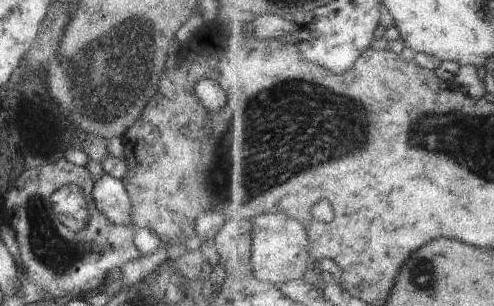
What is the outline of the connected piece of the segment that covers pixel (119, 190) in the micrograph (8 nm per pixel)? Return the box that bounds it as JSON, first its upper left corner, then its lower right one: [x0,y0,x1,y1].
[91,172,132,226]

